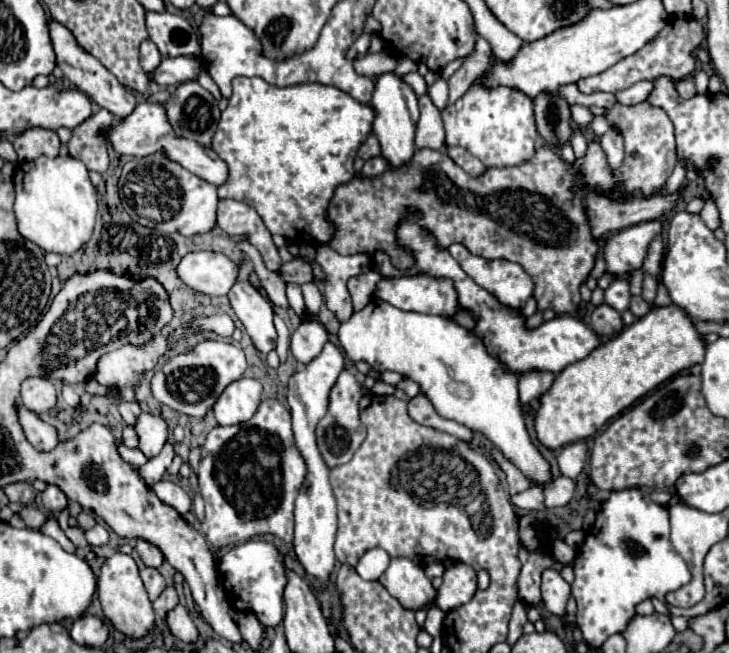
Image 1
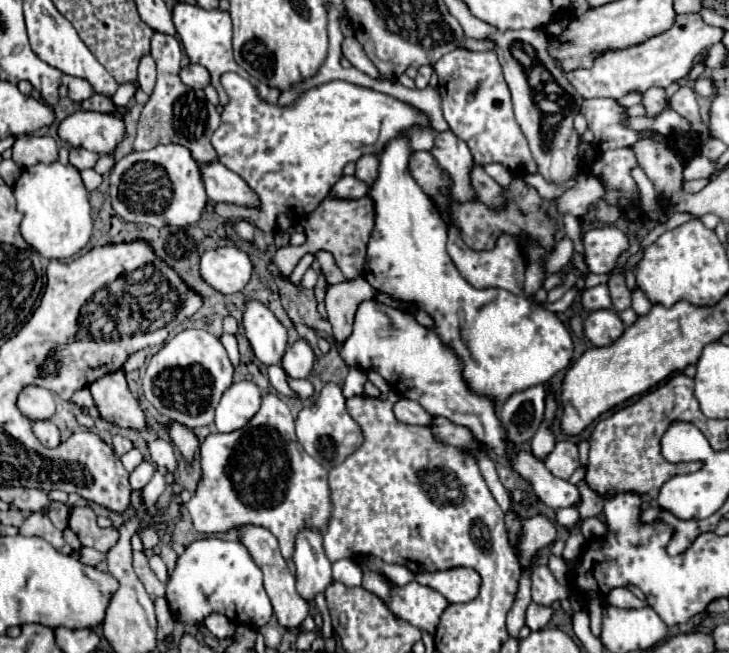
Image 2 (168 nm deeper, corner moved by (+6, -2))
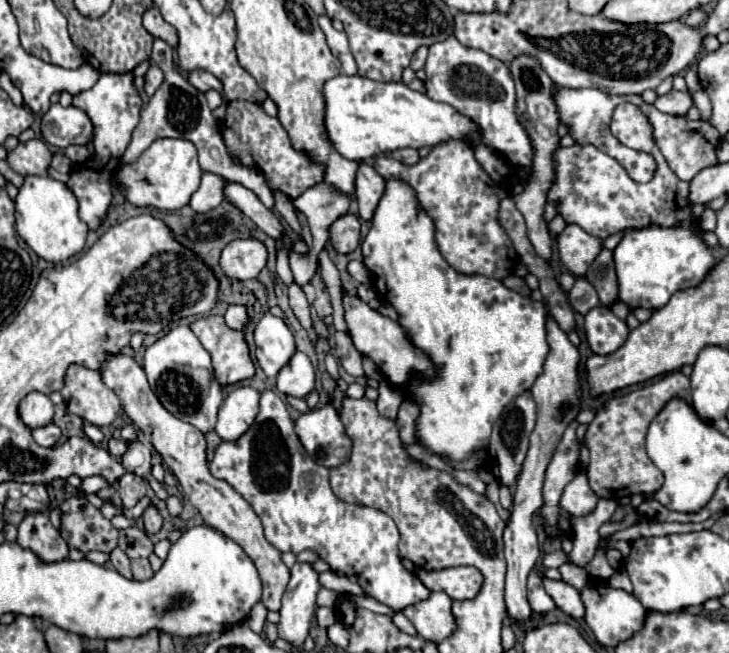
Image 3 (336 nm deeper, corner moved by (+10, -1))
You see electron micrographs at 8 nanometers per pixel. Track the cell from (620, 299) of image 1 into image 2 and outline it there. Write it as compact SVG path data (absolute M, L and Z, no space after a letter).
M599 284L599 286L593 286L593 288L583 290L583 292L581 292L581 306L583 306L587 312L611 308L611 298L609 298L607 286L605 286L605 284Z

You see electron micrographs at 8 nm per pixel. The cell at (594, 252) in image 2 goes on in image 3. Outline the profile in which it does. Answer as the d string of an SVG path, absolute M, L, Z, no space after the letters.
M567 225L557 237L561 261L575 275L581 277L603 249L603 239L583 231L579 225Z

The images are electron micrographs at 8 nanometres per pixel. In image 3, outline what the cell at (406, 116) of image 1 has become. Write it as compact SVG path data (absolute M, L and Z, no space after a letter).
M387 179L387 185L385 185L385 193L383 197L379 199L379 205L375 209L375 215L371 219L371 231L367 233L365 241L363 241L363 263L365 267L375 275L375 289L377 289L377 295L391 303L395 307L395 311L399 313L399 323L407 329L411 341L423 349L431 359L433 363L437 365L439 369L439 377L433 381L433 383L421 383L417 381L413 385L413 397L415 397L415 403L419 405L421 409L421 415L417 419L417 435L421 439L421 443L427 447L427 451L435 453L435 455L441 455L445 453L447 457L451 459L465 459L469 457L469 453L473 453L475 449L479 447L487 447L489 445L489 435L491 435L491 427L495 423L495 419L501 415L503 407L507 403L511 403L517 395L525 393L531 389L533 381L537 379L537 375L541 373L541 367L549 355L549 343L547 343L547 307L543 301L533 301L531 297L523 297L511 289L507 289L501 281L497 279L489 279L489 277L483 277L483 275L463 275L463 273L457 273L455 269L449 267L449 263L441 257L439 253L439 247L437 247L437 241L435 241L435 225L433 225L433 219L427 215L427 211L419 205L419 199L417 199L417 193L415 189L405 183L403 179Z

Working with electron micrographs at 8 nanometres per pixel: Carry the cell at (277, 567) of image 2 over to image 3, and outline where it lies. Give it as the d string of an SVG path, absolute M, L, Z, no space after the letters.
M109 355L109 363L105 363L105 367L101 369L101 377L103 377L105 385L111 387L119 395L123 409L125 409L125 415L129 415L133 425L139 427L139 431L143 431L145 439L153 443L153 447L161 453L163 461L171 467L173 475L179 479L185 495L199 509L205 525L211 525L213 529L221 531L229 539L233 539L249 555L249 559L255 563L259 577L261 577L261 583L263 583L261 603L269 611L279 611L281 609L281 597L283 597L287 583L289 583L289 569L281 561L281 553L265 539L263 525L261 525L259 517L255 515L255 511L249 507L249 503L245 503L245 499L241 499L241 495L237 495L237 491L229 483L215 479L209 473L207 459L205 459L205 437L203 437L203 433L197 431L193 425L177 419L169 411L165 411L165 407L161 407L159 399L149 389L149 383L145 379L145 371L131 357Z

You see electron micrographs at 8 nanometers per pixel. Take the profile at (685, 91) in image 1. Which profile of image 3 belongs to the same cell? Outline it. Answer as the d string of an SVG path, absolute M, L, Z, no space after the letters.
M669 91L663 97L657 97L657 101L653 103L661 113L669 113L669 115L685 115L687 109L693 105L693 99L689 93L683 91Z

